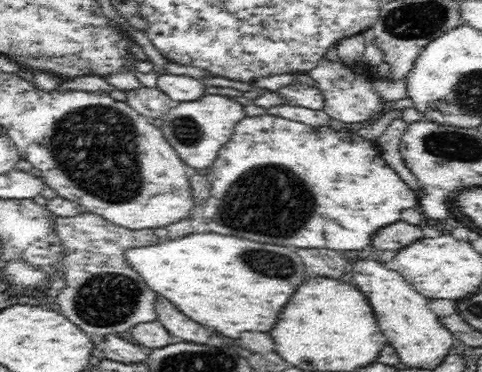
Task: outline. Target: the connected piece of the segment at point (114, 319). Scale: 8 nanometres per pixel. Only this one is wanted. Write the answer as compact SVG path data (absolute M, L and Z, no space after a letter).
M85 212L74 217L55 217L55 232L63 242L62 276L66 286L59 291L57 303L87 335L123 333L139 323L157 319L155 299L157 292L149 289L143 277L127 263L125 251L133 247L147 247L159 243L153 229L132 230L115 225L103 216Z

